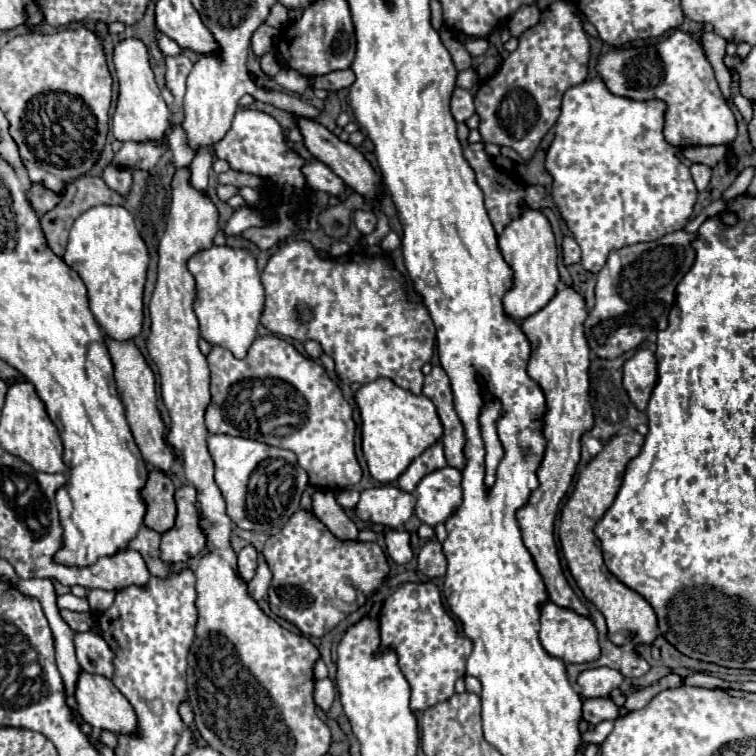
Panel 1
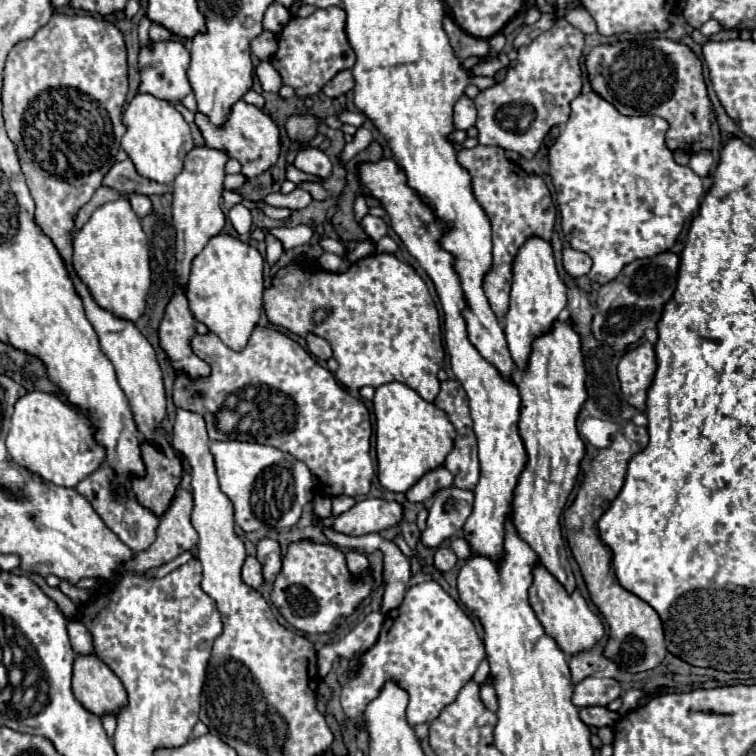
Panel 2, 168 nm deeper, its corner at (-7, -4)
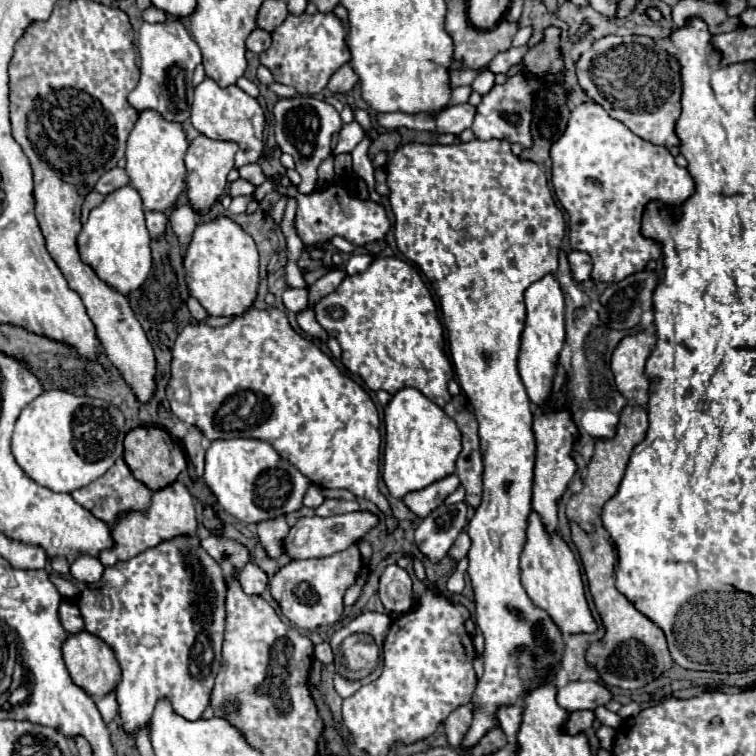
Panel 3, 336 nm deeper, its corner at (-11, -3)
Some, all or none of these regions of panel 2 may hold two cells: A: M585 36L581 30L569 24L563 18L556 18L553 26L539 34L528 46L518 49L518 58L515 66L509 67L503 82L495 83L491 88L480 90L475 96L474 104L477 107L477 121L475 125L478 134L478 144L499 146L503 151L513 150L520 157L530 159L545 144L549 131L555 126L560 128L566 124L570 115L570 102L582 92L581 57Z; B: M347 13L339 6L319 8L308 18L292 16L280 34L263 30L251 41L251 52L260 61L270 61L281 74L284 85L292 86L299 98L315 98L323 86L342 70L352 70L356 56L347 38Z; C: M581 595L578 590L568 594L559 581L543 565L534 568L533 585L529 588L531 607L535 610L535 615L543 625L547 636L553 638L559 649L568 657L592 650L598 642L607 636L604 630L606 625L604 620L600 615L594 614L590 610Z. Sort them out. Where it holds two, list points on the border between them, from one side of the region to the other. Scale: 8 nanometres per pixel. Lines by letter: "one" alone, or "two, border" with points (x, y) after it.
A: one
B: two, border (278, 35), (277, 46), (270, 60)
C: one

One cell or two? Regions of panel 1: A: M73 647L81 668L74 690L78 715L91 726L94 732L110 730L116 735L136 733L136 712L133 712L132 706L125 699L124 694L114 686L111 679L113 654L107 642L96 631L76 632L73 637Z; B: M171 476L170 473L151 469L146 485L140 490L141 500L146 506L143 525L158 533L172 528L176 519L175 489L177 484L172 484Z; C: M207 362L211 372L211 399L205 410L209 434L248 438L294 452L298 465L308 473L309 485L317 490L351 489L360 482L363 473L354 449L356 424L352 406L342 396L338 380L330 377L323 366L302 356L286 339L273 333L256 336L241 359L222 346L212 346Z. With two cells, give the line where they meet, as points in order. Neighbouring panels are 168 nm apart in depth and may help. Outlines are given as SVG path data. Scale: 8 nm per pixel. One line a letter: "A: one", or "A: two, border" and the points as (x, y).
A: two, border (81, 670), (99, 673), (110, 679)
B: one
C: one

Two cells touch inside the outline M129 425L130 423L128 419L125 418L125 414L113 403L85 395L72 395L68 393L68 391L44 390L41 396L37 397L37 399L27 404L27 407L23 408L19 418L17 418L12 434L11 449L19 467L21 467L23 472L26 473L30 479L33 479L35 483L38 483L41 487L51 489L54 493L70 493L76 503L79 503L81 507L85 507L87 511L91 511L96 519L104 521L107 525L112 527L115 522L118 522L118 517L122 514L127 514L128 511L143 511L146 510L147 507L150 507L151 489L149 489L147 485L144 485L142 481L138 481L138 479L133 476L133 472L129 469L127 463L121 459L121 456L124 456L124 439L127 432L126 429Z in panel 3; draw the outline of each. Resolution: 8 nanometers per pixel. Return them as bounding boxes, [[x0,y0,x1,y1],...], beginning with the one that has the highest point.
[[11,390,130,493],[70,457,152,527]]

